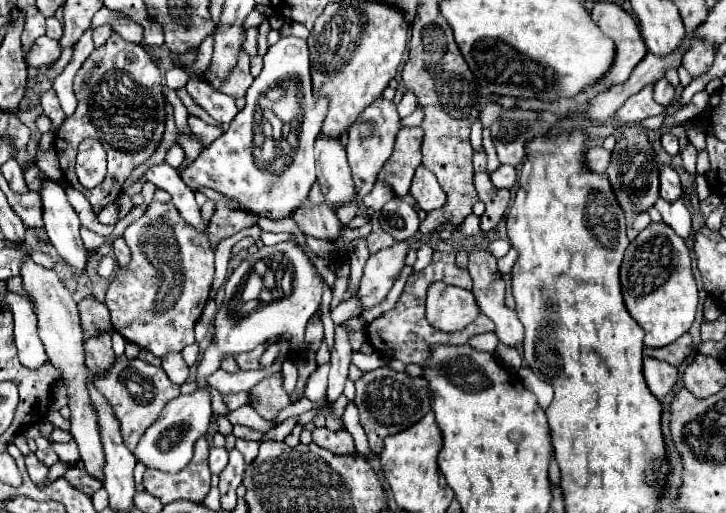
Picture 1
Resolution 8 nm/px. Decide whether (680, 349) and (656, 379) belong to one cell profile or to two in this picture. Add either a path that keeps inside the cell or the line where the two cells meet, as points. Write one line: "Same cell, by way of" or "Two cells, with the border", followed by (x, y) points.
Two cells, with the border (644, 355), (650, 356), (651, 358), (656, 358), (657, 360), (662, 360), (663, 362), (668, 362), (669, 364), (672, 364), (673, 366), (677, 367)

